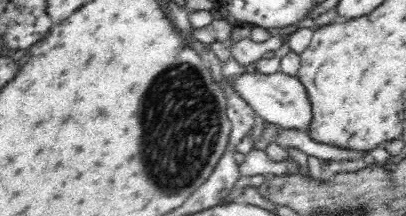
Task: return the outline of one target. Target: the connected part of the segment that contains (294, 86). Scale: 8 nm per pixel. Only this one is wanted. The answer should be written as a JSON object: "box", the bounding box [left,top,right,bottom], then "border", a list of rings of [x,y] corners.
{"box":[224,70,311,130],"border":[[[281,70],[275,74],[246,71],[244,74],[237,74],[237,76],[231,76],[224,80],[229,80],[231,91],[240,96],[262,120],[286,129],[297,130],[304,130],[309,124],[311,109],[307,93],[296,77],[288,76]]]}

